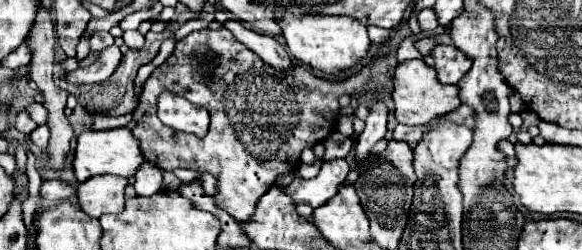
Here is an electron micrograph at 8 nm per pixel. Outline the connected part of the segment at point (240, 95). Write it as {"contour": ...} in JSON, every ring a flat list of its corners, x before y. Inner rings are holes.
{"contour":[[205,28,179,40,169,60,153,70,143,86,139,106,133,114,133,120,137,122,133,134,141,142,145,160,157,168,189,168,213,174,219,180,219,202,215,204,229,212,237,222,247,222,253,218,259,196,275,184,277,176,293,172,301,152,315,146,315,142,323,142,331,134,339,116,337,98,343,94,357,96,369,92,369,76,371,66,343,82,315,78,301,66,295,66,293,76,285,76,237,42,227,28],[207,50,219,54,219,76,215,76,211,84,205,84,199,74,199,60,203,60,201,54],[165,90,185,96,189,102,209,110,211,126,207,136,197,138,193,134,177,132,157,118,157,98]]}

